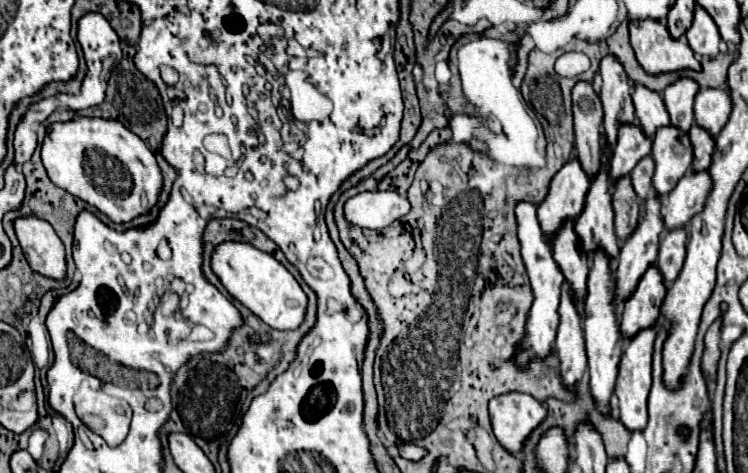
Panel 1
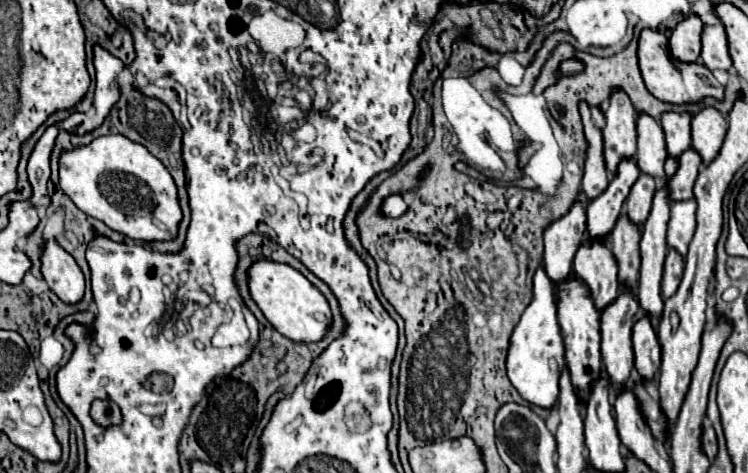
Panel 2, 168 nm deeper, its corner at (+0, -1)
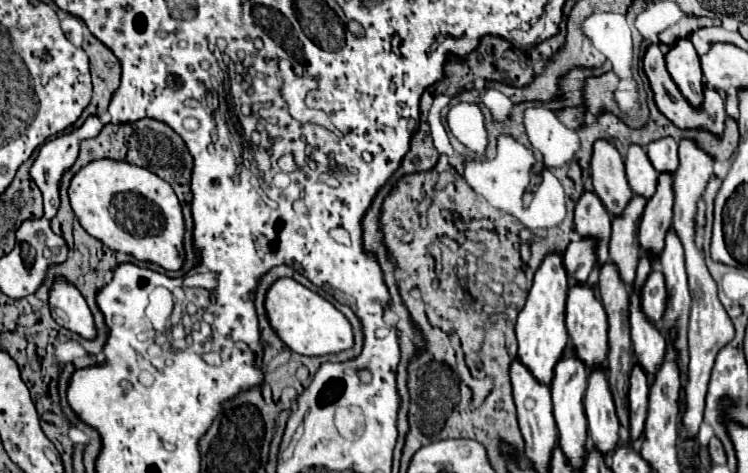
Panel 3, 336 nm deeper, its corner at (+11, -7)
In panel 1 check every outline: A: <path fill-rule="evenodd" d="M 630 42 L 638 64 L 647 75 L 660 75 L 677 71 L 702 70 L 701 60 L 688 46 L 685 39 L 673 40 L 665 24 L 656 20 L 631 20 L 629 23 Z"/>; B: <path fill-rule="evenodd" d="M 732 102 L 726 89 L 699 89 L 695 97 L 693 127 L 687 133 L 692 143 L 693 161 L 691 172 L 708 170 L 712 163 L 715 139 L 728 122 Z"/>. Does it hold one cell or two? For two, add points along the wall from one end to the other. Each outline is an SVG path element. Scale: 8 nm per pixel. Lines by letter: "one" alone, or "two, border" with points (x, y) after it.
A: one
B: two, border (694, 124), (703, 128), (714, 140)

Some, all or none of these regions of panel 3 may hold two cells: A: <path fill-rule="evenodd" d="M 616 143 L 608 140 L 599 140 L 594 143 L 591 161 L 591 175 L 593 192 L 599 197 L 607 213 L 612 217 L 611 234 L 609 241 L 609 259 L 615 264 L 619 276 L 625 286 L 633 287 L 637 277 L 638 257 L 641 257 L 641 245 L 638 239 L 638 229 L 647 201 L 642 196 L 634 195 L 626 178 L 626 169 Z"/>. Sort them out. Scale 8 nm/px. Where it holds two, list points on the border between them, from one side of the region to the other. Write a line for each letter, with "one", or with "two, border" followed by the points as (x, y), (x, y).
A: two, border (633, 194), (622, 212), (612, 217)

